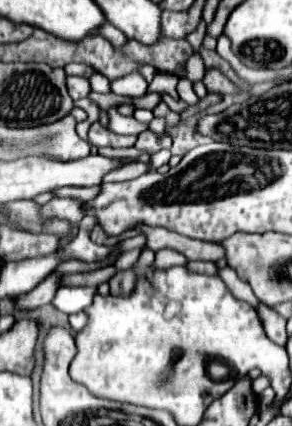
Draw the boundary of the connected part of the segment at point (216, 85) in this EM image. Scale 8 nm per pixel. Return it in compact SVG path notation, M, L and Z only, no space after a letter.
M216 67L212 69L206 69L206 75L204 75L204 85L210 93L220 93L220 95L230 95L230 93L236 93L236 85Z

